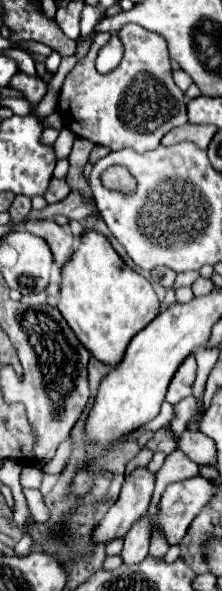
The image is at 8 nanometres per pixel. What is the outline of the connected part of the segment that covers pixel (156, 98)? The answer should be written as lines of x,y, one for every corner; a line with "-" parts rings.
124,24
118,30
118,38
124,44
124,58
120,66
106,76
96,72
96,54
110,40
108,32
98,34
88,54
64,80
58,96
58,114
62,114
64,126
70,132
78,138
90,140
92,144
100,144
110,150
154,150
166,132
188,122
184,92
172,80
166,40
160,34
142,26

